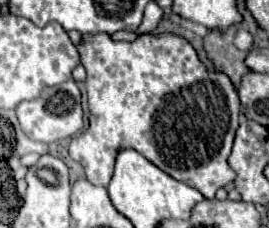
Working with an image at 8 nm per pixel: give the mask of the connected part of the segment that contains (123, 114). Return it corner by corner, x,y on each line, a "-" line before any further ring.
70,31
68,33
72,43
78,47
78,53
80,53
80,61
86,69
86,89
88,89
88,109
90,109
90,127
82,133
82,135
76,135
72,137
70,141
70,157
74,161
78,161
82,167
84,167
84,173
86,173
86,179
94,185
102,185
106,187
110,177
112,177
112,169
114,169
114,159
116,159
116,153
120,149
136,149
138,153
142,153
148,161
152,161
156,167
160,167
164,173
168,173
170,177
174,177
176,181
182,181
194,189
198,189
206,199
214,199
216,191
220,187
224,187
226,183
234,181
236,173
230,169
230,165
226,163
228,155
230,155
230,149
232,149
232,141
234,141
234,133
238,129
238,117
240,117
240,99
238,99
238,93
234,89
234,85
230,83
230,79
224,75
224,73
208,73
206,67
200,63
196,51
192,49
192,45
188,41
184,41
182,37
178,35
140,35
134,43
126,43
126,41
114,41
112,35
108,33
96,33
96,35
80,35
76,31

